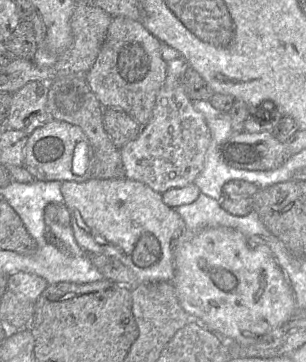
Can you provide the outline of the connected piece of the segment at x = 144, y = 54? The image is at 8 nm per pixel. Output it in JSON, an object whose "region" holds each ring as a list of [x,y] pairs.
{"region":[[[114,17],[95,63],[85,73],[89,87],[103,108],[119,108],[142,126],[139,136],[120,148],[125,175],[147,184],[160,194],[171,188],[181,188],[194,183],[203,169],[205,154],[211,142],[211,133],[203,114],[194,107],[194,102],[184,89],[183,75],[189,67],[188,64],[181,57],[166,62],[162,57],[161,45],[161,41],[140,21]]]}

